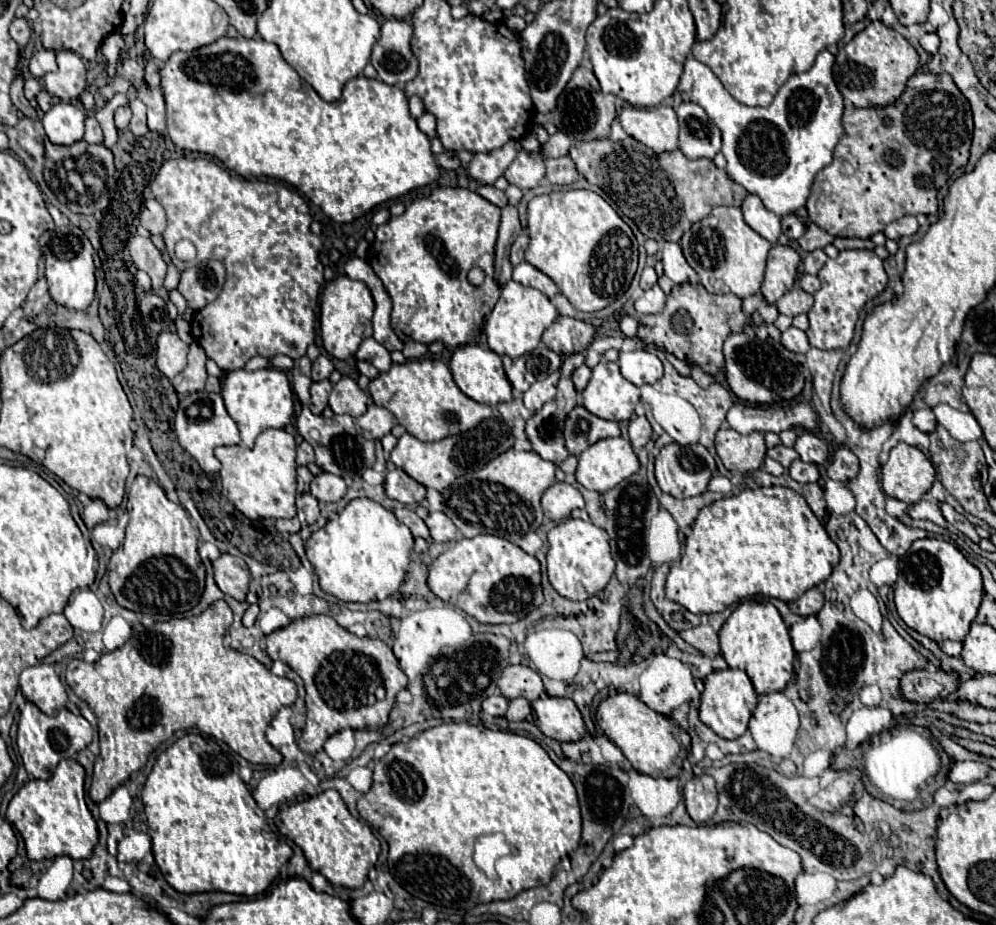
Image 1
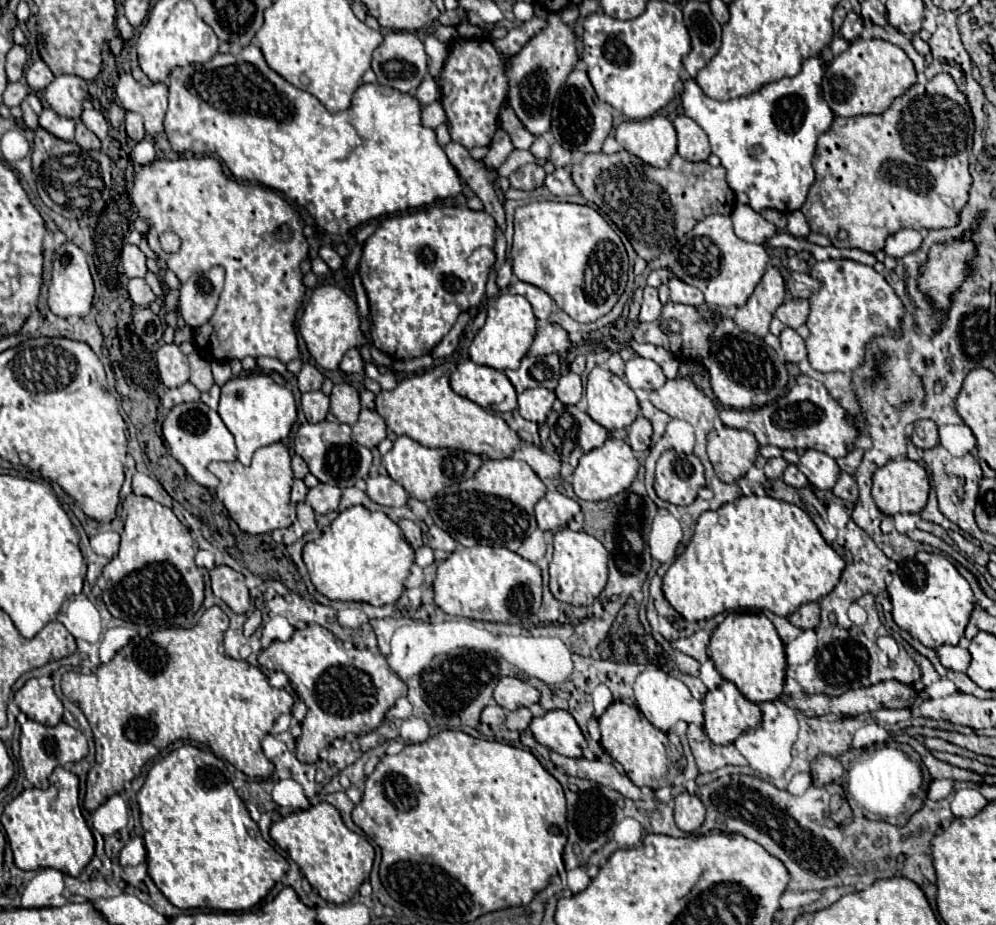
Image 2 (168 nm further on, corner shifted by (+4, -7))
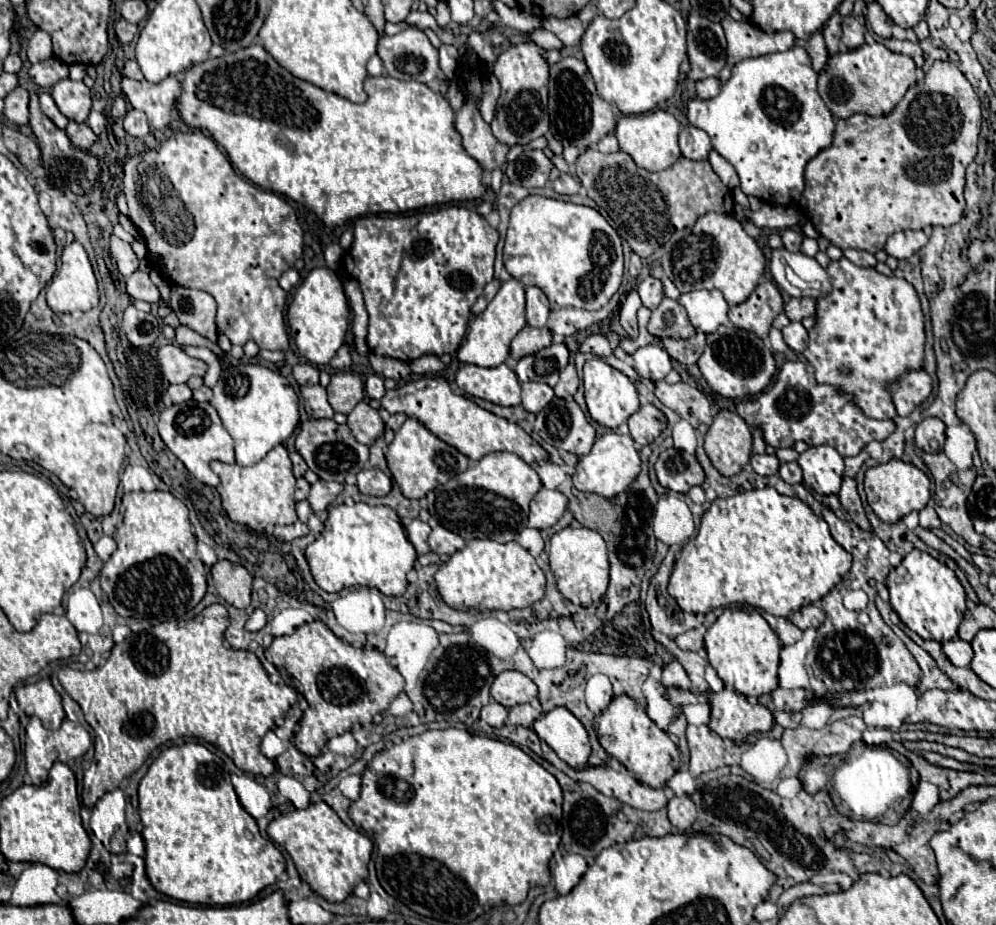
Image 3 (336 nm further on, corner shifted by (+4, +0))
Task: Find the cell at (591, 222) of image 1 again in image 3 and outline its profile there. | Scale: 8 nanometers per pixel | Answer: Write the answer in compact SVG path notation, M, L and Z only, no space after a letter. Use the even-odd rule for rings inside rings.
M539 195L525 197L513 207L503 263L513 279L525 287L539 287L551 303L589 311L601 309L623 277L621 239L599 211Z

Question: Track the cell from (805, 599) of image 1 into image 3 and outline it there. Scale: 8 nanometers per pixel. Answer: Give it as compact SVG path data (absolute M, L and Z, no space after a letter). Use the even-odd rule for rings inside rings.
M807 605L807 607L799 609L797 613L789 615L789 621L793 625L797 625L801 631L805 631L809 627L817 629L825 621L825 611L819 605Z

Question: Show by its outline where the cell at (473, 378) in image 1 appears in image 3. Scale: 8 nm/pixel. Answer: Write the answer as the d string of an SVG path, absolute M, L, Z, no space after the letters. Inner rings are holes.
M505 363L489 369L479 365L465 365L457 373L455 383L465 391L465 395L479 397L501 407L521 405L519 379Z

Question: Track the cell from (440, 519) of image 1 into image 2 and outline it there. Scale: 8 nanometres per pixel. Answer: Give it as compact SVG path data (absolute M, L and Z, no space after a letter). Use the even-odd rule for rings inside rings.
M435 524L429 526L429 530L427 530L427 544L433 550L439 550L439 552L445 552L445 554L449 554L449 552L453 552L457 548L457 542L445 530L441 530Z

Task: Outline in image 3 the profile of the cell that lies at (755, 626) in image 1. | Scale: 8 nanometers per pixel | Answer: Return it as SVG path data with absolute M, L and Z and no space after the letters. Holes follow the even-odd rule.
M725 609L705 633L705 651L719 679L745 697L759 697L777 689L779 667L779 637L769 629L769 623L755 609Z

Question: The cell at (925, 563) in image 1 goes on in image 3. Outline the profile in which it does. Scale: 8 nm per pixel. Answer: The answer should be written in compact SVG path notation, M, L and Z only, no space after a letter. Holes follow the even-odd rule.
M913 549L909 555L903 557L901 565L889 573L887 589L893 611L919 637L933 641L949 641L953 635L957 635L957 627L967 609L965 591L955 573L947 565L939 563L935 557Z

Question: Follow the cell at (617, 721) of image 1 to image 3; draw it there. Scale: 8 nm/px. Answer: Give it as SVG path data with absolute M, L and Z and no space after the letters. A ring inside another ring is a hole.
M627 695L613 697L611 705L597 717L597 737L607 755L615 757L625 769L635 773L643 785L663 787L679 769L681 752L669 739L665 731L661 731L645 713L637 701Z

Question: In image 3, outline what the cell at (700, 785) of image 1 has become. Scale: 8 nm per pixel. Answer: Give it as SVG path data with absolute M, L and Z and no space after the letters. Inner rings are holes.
M683 795L683 797L673 797L669 803L667 803L667 813L669 813L669 821L681 829L681 831L687 831L693 821L695 821L695 815L697 815L697 809L693 805L693 801Z

